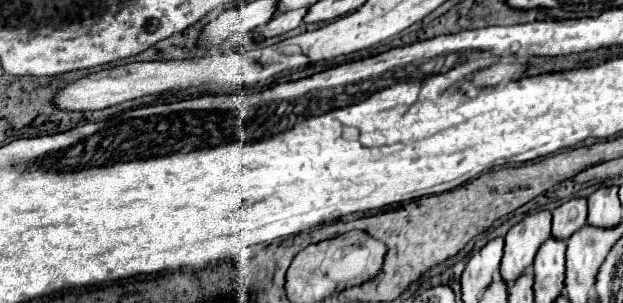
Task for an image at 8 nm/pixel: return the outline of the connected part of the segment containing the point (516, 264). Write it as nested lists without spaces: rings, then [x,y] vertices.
[[[537,211],[521,219],[507,231],[505,255],[501,261],[501,277],[509,283],[515,281],[529,265],[543,241],[551,237],[551,213]]]

